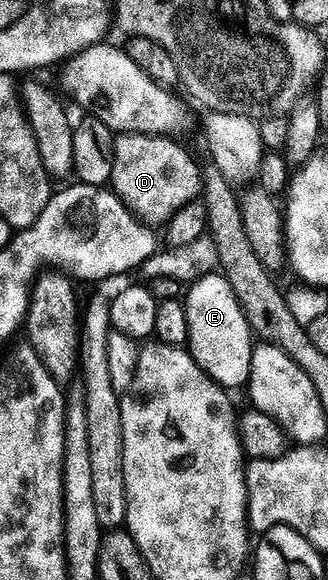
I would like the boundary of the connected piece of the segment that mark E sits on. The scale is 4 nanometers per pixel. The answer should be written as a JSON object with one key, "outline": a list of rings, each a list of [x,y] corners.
{"outline":[[[214,271],[190,284],[188,291],[184,307],[189,319],[187,349],[191,356],[198,367],[224,390],[244,388],[251,380],[253,353],[257,345],[232,283],[226,274]]]}

